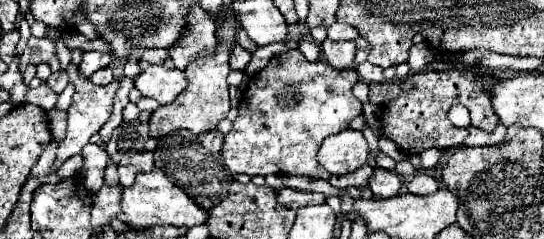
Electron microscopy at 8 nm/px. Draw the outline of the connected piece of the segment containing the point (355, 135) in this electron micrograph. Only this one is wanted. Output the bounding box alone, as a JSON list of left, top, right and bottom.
[318,129,368,175]

